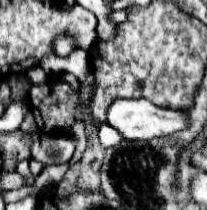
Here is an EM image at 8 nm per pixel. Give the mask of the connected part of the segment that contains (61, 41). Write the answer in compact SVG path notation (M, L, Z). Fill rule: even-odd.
M60 34L60 36L56 36L56 40L54 40L54 46L52 46L52 50L54 50L54 54L56 56L70 56L70 52L72 50L76 50L78 46L76 46L76 38L74 36L68 36L68 34Z

